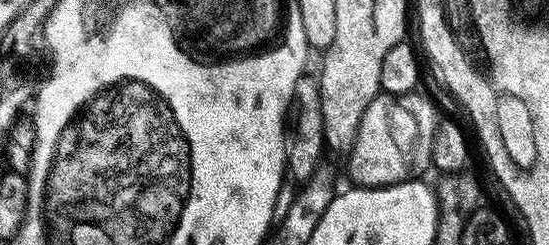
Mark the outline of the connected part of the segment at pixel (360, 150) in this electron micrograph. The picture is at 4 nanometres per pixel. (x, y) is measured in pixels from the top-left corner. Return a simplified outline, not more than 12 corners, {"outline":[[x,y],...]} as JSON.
{"outline":[[382,92],[347,152],[354,187],[417,180],[439,115]]}

